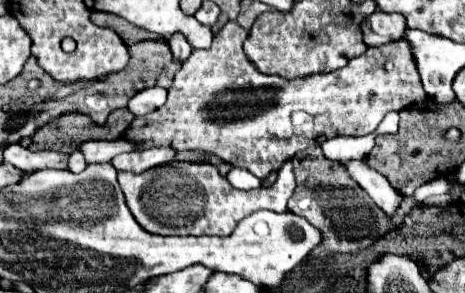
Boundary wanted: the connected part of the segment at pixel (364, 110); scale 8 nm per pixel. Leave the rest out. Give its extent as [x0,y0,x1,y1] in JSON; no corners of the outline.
[121,21,427,179]

